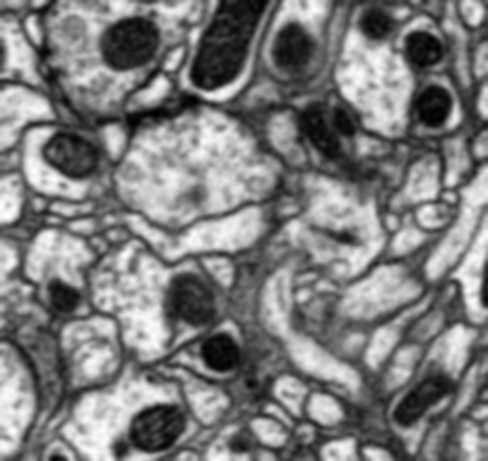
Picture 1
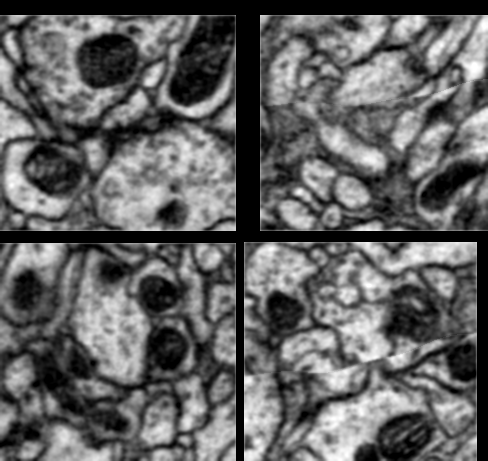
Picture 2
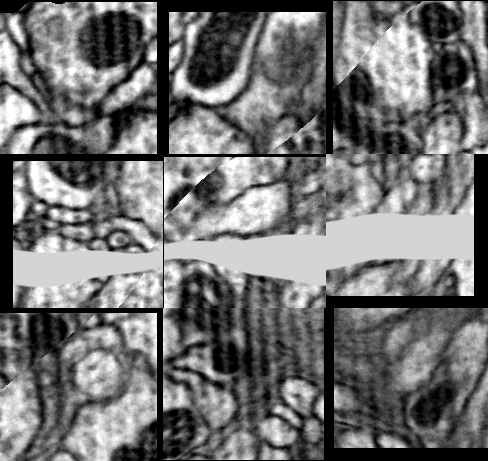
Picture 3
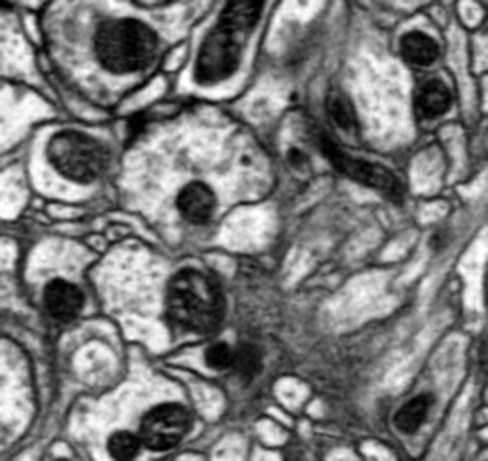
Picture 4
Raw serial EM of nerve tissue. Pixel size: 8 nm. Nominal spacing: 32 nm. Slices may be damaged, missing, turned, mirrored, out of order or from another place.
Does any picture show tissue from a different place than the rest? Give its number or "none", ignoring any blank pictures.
none

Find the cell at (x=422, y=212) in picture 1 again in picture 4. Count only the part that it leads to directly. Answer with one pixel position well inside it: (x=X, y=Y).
(x=430, y=213)

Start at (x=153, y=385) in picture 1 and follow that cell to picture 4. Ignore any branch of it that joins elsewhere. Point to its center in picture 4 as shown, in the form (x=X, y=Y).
(x=110, y=427)

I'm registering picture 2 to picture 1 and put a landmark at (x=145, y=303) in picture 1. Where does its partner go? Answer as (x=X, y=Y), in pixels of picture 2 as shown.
(x=365, y=316)

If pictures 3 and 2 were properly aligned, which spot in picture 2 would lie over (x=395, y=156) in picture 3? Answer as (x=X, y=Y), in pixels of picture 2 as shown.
(x=134, y=444)

